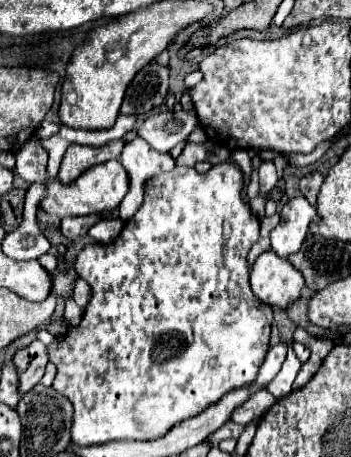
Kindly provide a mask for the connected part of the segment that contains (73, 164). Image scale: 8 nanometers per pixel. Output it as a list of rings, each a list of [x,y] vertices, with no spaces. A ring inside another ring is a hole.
[[[125,139],[105,143],[101,147],[91,147],[91,145],[71,145],[61,161],[59,169],[59,179],[61,183],[71,183],[77,179],[87,167],[93,167],[97,163],[105,163],[109,159],[119,159],[123,151]]]

